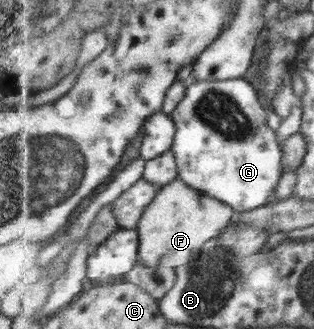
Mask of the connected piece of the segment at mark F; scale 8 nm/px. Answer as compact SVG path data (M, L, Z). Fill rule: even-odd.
M178 179L165 185L145 210L137 227L140 238L139 265L177 268L198 259L198 255L212 246L236 215L227 204L192 189L184 180Z

